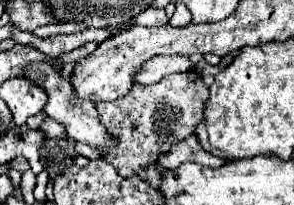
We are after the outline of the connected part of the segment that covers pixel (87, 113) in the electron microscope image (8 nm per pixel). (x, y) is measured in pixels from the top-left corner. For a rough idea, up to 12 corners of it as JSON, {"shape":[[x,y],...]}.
{"shape":[[50,64],[28,66],[44,84],[44,112],[68,138],[92,148],[118,146],[92,102],[72,104],[70,82]]}

